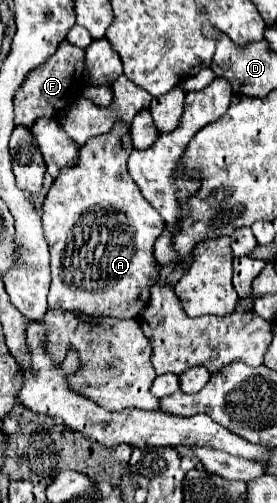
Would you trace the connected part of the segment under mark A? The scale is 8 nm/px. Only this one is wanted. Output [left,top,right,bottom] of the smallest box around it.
[41,120,165,318]

